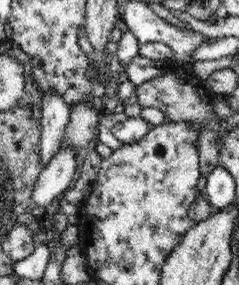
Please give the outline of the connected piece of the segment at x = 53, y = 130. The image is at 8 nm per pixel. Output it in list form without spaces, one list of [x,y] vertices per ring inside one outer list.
[[[46,93],[42,100],[40,130],[40,163],[42,168],[59,152],[66,125],[70,122],[71,107],[63,102],[60,95]]]

